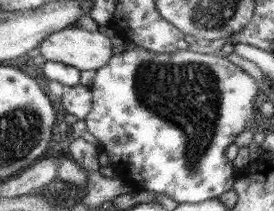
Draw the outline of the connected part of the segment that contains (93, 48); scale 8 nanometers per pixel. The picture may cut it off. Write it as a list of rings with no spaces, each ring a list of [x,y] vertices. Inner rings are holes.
[[[76,25],[50,34],[38,50],[41,60],[62,62],[80,71],[97,72],[112,60],[112,42],[100,34]]]

